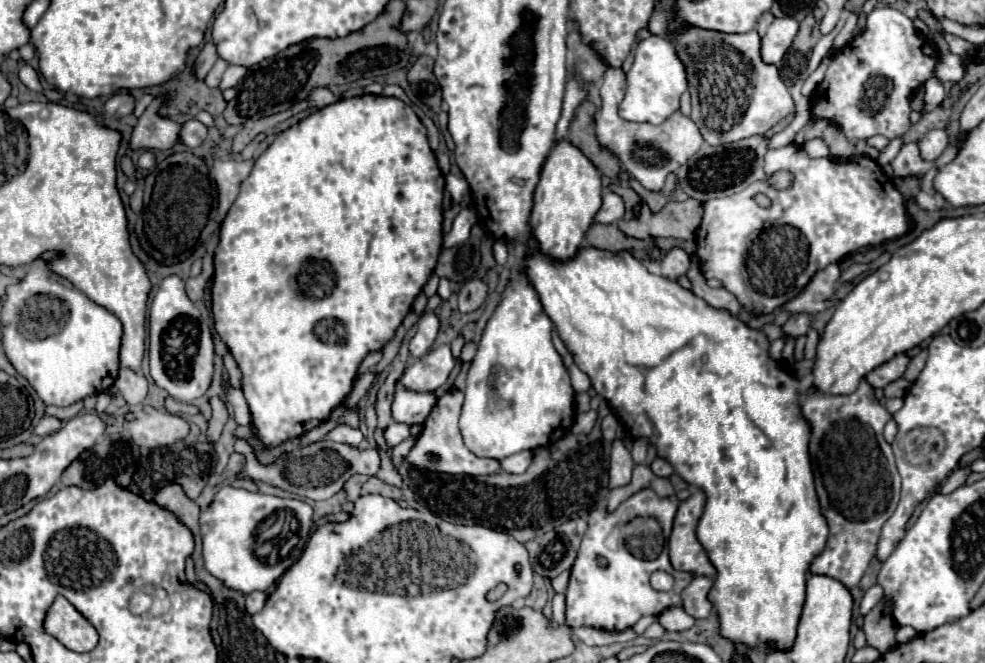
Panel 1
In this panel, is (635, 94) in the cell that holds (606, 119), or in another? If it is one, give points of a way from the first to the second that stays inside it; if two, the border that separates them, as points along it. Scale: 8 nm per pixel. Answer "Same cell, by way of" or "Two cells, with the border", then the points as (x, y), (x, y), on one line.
Two cells, with the border (626, 69), (627, 87), (624, 98), (618, 107), (618, 115), (622, 119), (634, 123), (659, 125), (680, 110)

